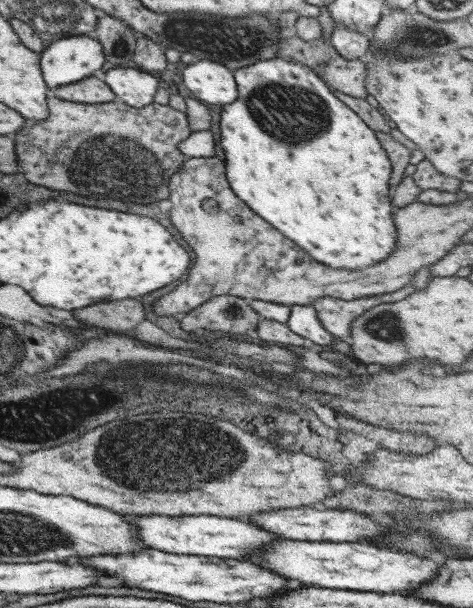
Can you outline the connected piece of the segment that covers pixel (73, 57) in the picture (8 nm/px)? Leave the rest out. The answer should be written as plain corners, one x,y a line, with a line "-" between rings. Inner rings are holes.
84,35
53,42
46,49
44,48
40,54
42,75
50,89
100,74
100,68
106,61
103,45
96,38

